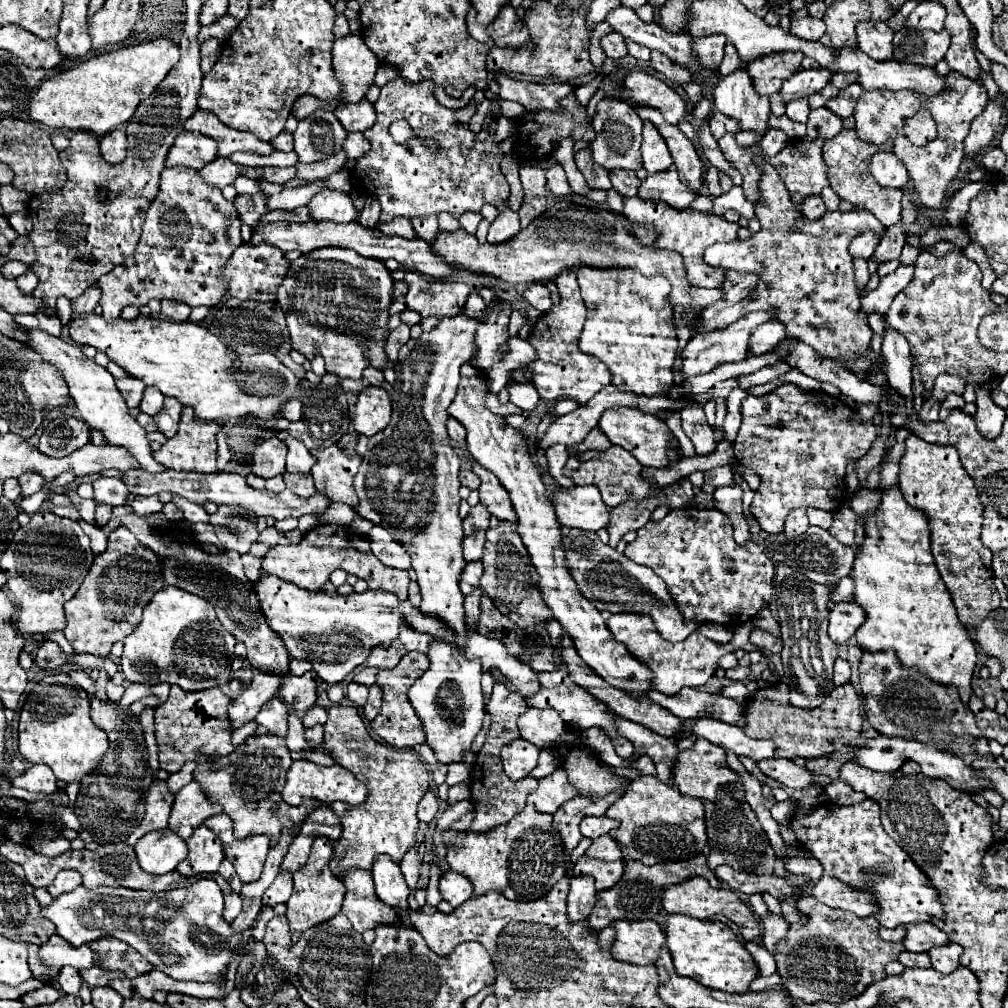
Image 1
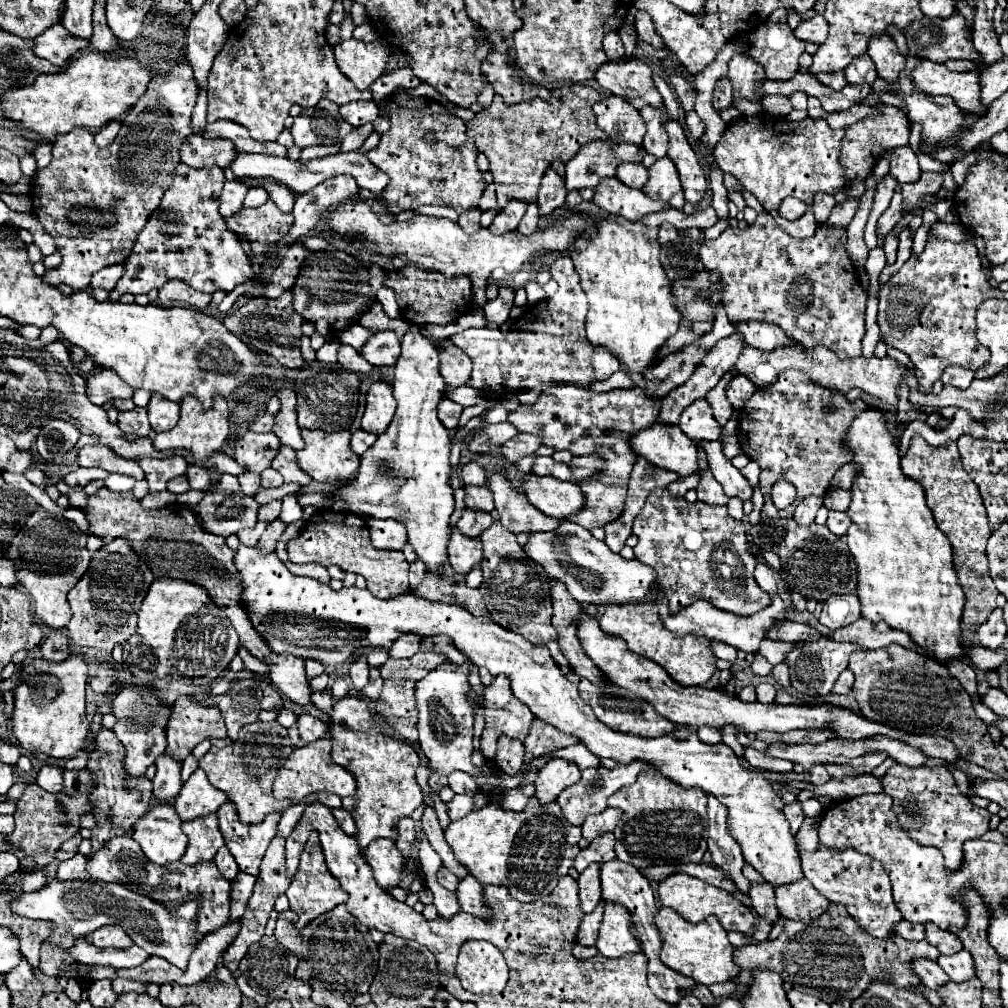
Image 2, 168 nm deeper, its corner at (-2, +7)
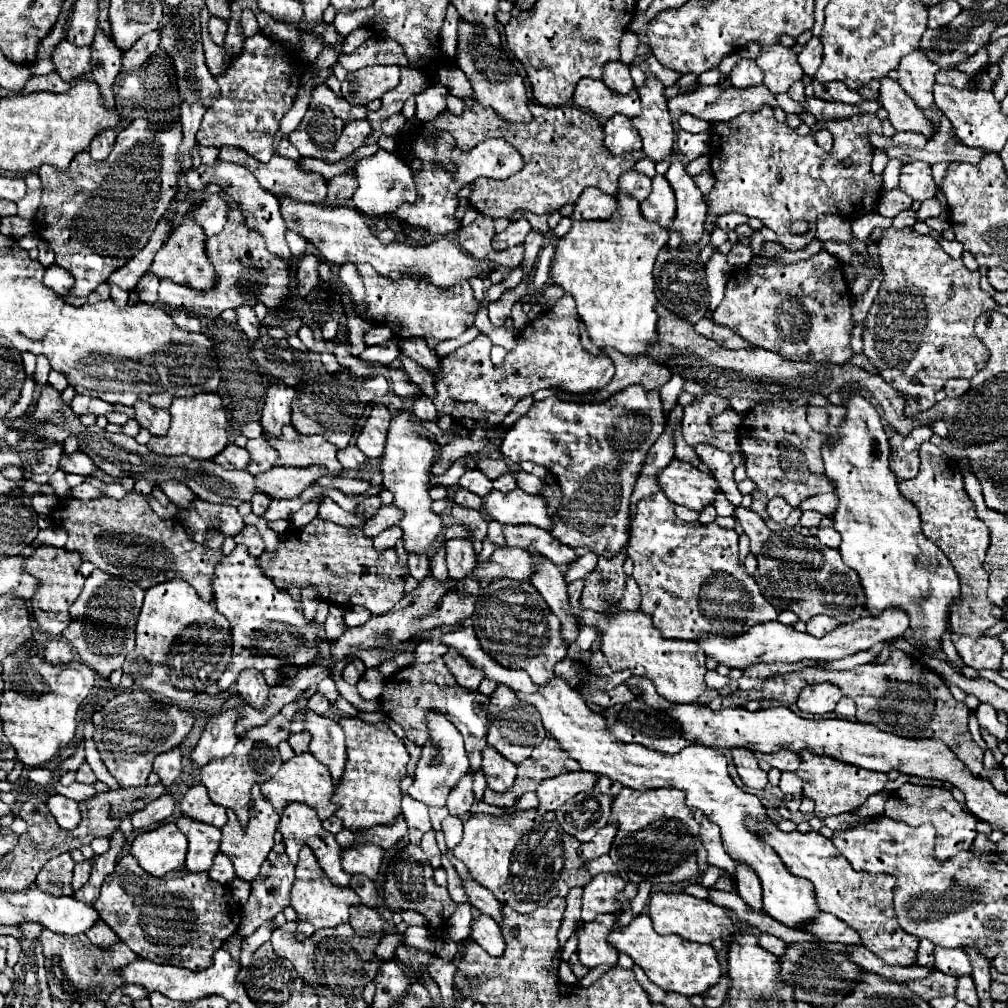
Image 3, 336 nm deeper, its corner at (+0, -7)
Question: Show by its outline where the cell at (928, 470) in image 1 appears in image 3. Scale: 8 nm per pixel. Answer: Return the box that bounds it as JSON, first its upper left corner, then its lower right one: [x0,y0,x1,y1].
[899,442,1001,638]

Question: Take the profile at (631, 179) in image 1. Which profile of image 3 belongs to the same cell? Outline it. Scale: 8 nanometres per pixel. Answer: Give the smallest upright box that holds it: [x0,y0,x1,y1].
[619,170,651,202]

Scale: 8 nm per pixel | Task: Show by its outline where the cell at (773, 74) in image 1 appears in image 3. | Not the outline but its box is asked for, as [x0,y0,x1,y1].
[755,42,803,94]

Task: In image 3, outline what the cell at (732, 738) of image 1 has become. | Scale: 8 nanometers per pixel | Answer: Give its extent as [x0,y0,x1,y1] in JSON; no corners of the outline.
[779,772,803,796]

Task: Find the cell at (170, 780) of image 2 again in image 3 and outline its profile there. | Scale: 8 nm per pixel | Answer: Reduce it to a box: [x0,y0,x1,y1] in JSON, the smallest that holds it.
[153,748,181,790]

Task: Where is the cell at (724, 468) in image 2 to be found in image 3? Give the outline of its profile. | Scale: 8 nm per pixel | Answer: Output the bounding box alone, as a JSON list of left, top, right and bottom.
[733,506,865,624]

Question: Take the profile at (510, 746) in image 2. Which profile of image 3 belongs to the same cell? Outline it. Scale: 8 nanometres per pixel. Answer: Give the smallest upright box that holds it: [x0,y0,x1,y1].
[483,748,517,792]

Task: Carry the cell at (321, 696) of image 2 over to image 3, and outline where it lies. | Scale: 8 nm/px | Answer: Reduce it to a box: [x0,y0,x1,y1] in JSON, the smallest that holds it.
[307,694,329,716]

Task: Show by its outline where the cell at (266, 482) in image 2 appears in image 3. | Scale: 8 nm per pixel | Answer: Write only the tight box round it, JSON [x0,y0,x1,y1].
[251,492,271,516]

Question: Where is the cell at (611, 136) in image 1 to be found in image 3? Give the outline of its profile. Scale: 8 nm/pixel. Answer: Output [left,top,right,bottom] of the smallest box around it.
[603,114,641,154]

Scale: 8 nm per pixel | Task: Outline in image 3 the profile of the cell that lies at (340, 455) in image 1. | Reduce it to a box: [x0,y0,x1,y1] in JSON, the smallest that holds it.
[269,426,343,476]

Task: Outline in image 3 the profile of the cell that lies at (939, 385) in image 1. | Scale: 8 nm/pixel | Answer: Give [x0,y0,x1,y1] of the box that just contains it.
[943,378,969,398]

